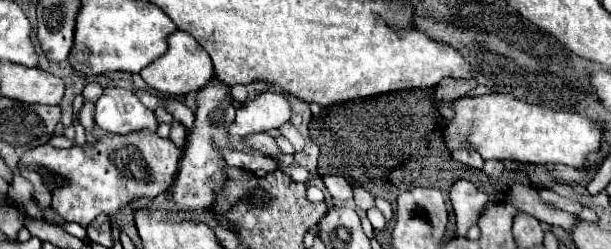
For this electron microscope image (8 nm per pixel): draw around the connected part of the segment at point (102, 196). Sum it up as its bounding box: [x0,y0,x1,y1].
[22,130,182,226]

